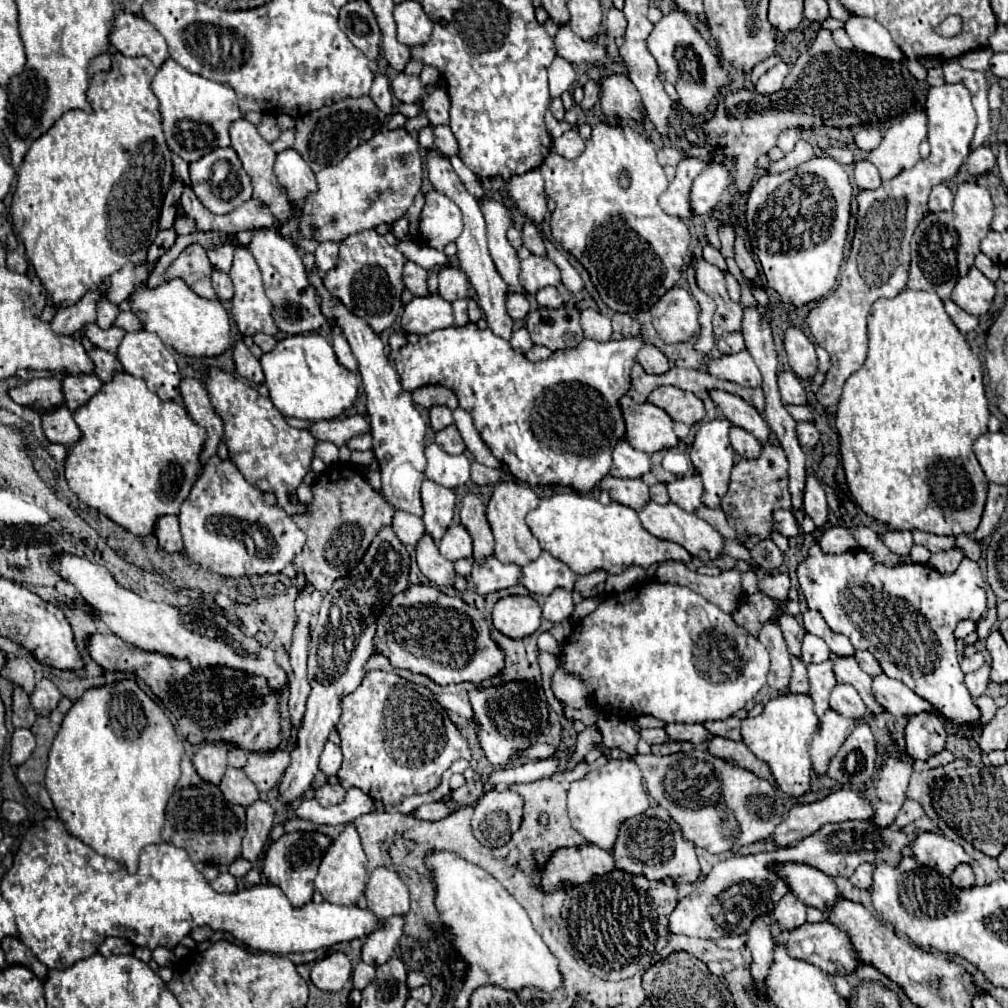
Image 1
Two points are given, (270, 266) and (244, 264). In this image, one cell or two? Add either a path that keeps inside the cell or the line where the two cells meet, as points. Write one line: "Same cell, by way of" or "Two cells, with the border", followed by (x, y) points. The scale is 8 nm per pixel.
Two cells, with the border (246, 246), (261, 270), (265, 293), (273, 304), (273, 319), (281, 335)

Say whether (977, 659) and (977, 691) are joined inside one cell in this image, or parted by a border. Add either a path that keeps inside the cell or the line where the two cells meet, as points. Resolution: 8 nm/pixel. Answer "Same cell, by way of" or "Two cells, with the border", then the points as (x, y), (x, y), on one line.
Two cells, with the border (964, 674), (969, 674), (973, 671), (978, 671), (984, 665), (985, 662)

